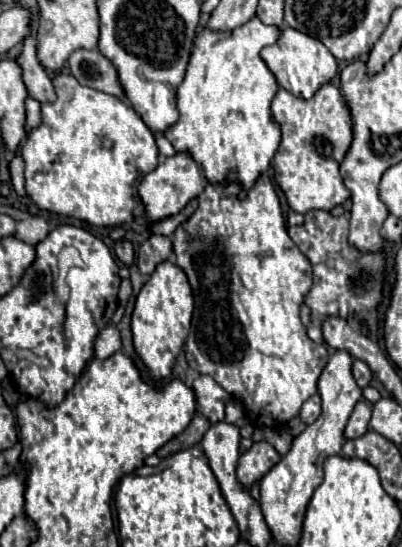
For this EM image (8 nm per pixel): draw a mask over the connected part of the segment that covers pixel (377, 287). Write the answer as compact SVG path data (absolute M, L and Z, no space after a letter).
M309 210L301 226L289 226L289 236L313 266L313 286L305 296L305 304L311 308L311 320L317 328L327 316L341 316L345 320L359 316L361 322L367 322L371 330L375 330L377 314L373 312L381 300L385 270L383 254L363 254L353 250L347 242L347 230L349 212L331 216L331 212L325 210Z

